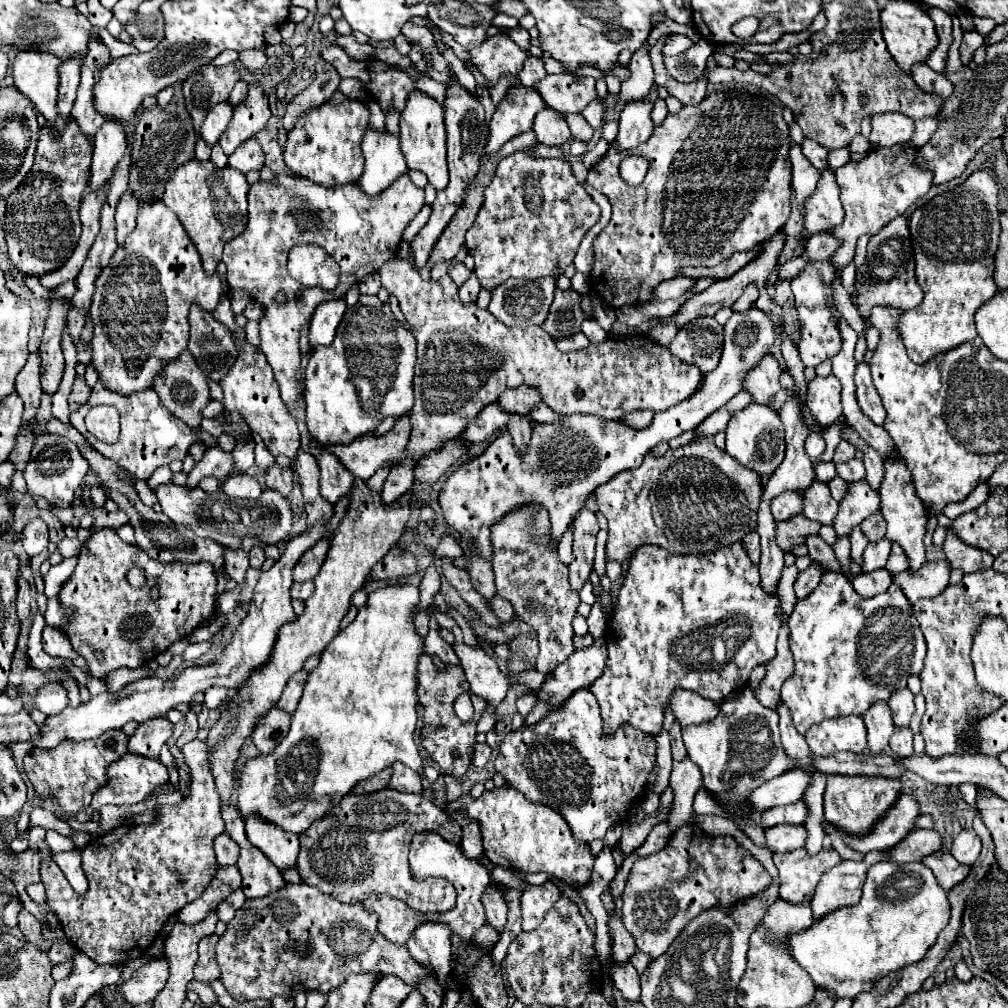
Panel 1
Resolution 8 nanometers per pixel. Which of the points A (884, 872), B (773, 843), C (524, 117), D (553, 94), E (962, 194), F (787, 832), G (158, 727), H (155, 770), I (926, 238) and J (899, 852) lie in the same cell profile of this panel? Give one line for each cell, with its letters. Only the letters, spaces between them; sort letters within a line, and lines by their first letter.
A
B F
C
D
E I
G
H
J

